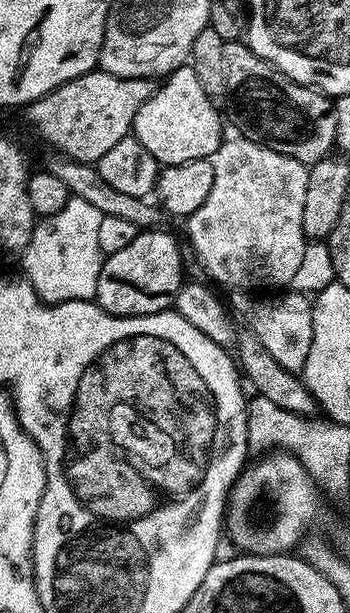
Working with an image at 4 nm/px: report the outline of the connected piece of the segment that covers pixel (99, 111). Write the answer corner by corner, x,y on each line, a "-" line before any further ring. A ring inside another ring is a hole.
94,71
84,73
63,83
46,97
28,106
29,121
41,128
41,137
54,145
58,154
77,161
95,163
115,143
130,136
133,120
147,99
151,99
155,85
148,77
116,77

